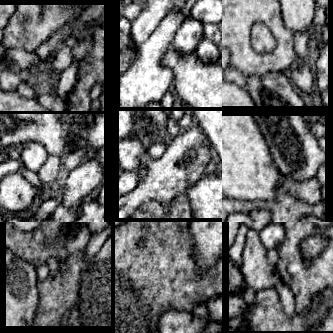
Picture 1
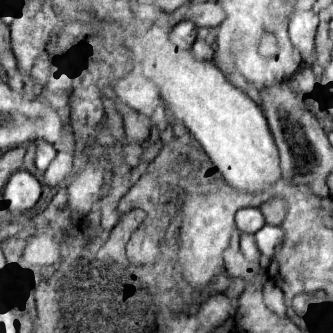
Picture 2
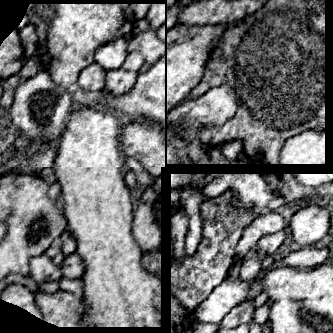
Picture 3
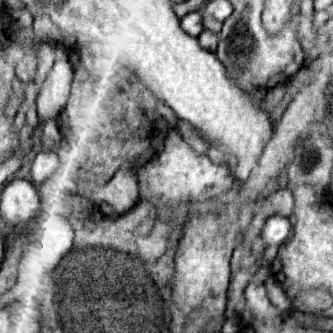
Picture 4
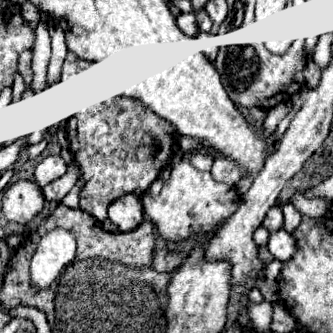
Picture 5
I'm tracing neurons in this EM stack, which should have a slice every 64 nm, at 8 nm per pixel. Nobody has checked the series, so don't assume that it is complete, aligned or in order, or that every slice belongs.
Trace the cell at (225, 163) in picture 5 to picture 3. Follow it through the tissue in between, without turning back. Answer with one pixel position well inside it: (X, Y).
(133, 165)

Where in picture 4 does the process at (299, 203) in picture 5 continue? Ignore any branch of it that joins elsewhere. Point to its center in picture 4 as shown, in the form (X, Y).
(312, 163)

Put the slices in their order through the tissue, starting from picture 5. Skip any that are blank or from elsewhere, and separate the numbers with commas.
5, 4, 3, 2, 1

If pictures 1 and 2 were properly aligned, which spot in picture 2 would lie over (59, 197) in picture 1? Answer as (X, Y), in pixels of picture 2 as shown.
(67, 194)

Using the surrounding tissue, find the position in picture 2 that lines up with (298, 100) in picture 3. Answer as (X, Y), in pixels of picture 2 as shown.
(78, 293)

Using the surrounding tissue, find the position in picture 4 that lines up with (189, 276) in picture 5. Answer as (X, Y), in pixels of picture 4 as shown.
(190, 266)

